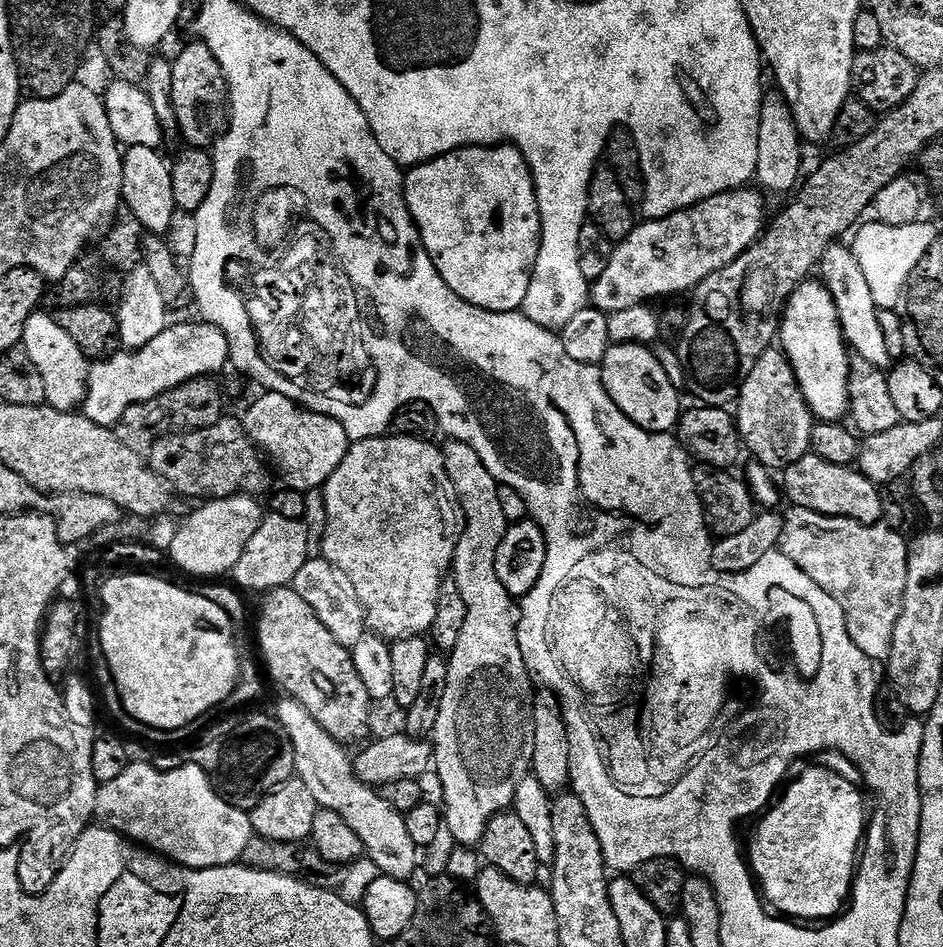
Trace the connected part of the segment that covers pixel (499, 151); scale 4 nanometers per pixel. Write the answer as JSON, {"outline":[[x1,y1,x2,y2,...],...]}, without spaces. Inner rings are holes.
{"outline":[[515,144,462,148,415,165,404,177,404,197,426,254,430,254,438,274,442,274,442,282,458,298,491,312,523,309,532,281,532,265,538,262,540,211,532,171]]}

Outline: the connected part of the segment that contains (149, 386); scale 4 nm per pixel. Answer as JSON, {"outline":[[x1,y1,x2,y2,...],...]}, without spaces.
{"outline":[[197,322,197,324,176,324,165,328,154,342,142,346,138,350,121,350,115,356,107,357,91,365,88,373,88,395,85,396,82,405,83,415,90,418,103,428,112,428,126,414,126,410,135,404,141,404,147,400,154,400,164,392,169,392,175,388,181,388,186,382,197,380,200,376,211,377,212,372,223,373,229,363,228,339,222,334,220,328,215,328,212,324]]}

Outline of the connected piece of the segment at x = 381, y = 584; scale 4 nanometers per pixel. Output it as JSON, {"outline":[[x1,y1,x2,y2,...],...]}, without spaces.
{"outline":[[376,434,371,438,360,438,357,444,355,441,349,447,346,458,342,460,342,466,338,466,338,470,325,482,322,497,324,499,325,525,319,555,323,559,329,560,336,568,341,568,346,574,346,578,360,599,360,605,364,607,365,625,388,642,395,642,403,637,419,637,421,634,427,633,431,629,438,611,440,589,446,581,446,573,451,569,452,559,456,556,456,542,460,539,462,531,460,500,456,496,454,482,450,482,450,474,444,465,443,451,439,447,435,448,432,442,419,436]]}

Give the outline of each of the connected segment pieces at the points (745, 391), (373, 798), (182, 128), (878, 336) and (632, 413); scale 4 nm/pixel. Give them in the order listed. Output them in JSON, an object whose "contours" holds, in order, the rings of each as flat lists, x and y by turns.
{"contours":[[[779,347,766,349,762,358,754,362,754,370,750,370,746,382,740,387,734,415,743,447,747,451,749,448,756,455,753,457,766,467,783,470,809,455,814,417,798,386,788,355]],[[284,698,274,709,274,715,294,746,296,776,306,782,317,805,326,810,334,810,334,814,339,814,350,825,350,830,354,830,354,834,362,838,367,859,372,859,383,875,411,881,416,872,418,850,414,842,410,842,404,813,394,810,394,806,390,806,390,802,386,802,375,787,368,787,357,778,353,757,344,753,347,752,345,745,326,734,326,730,322,730,322,726,318,726,318,722,310,718,310,710,306,710,306,706,291,698]],[[191,42,172,60,172,105,176,115,179,135,184,135,184,144,189,148,211,149,228,127,230,97,228,83,218,66,218,58,210,54,210,46]],[[837,242,829,246,820,260,818,272,836,302,844,339,859,359,870,362,876,368,891,369,894,362,890,358,890,350,886,350,886,337,882,334,881,309,877,308,874,302,874,294,870,294,870,282,866,282,866,274,862,274,858,258,851,247,844,245,843,248,842,245,843,243]],[[613,344,598,367,606,394,610,394,618,410,635,422,636,427,668,434,679,425,682,415,681,393,670,384,670,378,666,378,666,370,662,370,651,347,643,344]]]}

